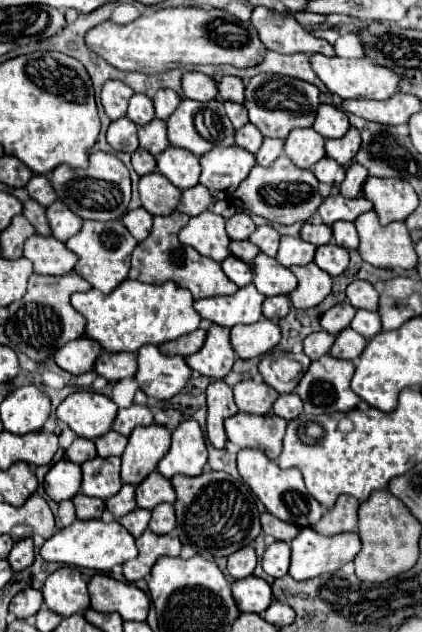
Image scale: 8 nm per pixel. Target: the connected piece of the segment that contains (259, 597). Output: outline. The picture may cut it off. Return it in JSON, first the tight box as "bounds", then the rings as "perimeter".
{"bounds":[233,575,273,615],"perimeter":[[[249,575],[247,579],[239,579],[233,583],[233,599],[243,613],[249,611],[261,615],[271,605],[273,595],[271,587],[263,579]]]}

